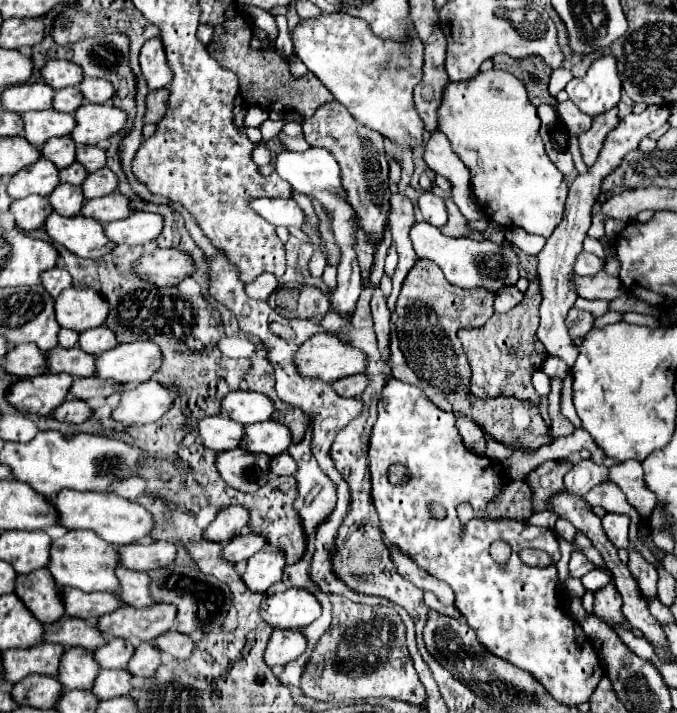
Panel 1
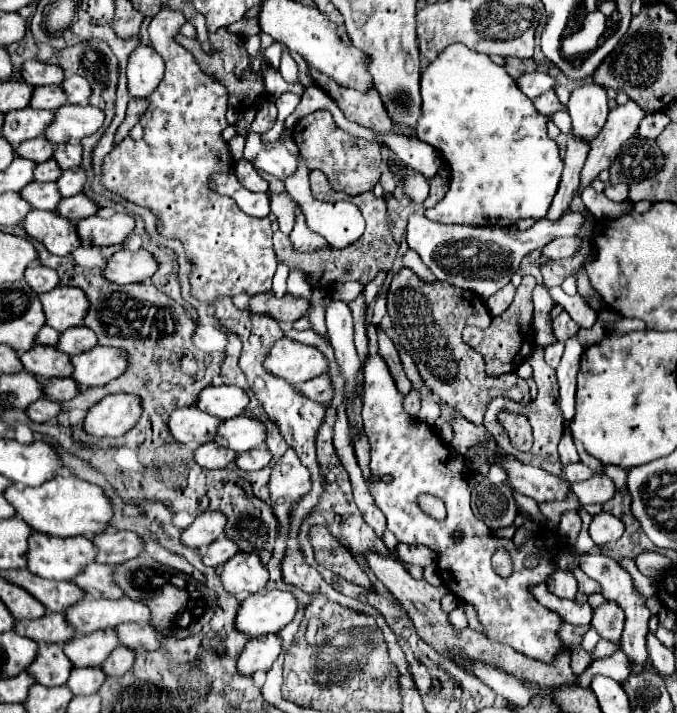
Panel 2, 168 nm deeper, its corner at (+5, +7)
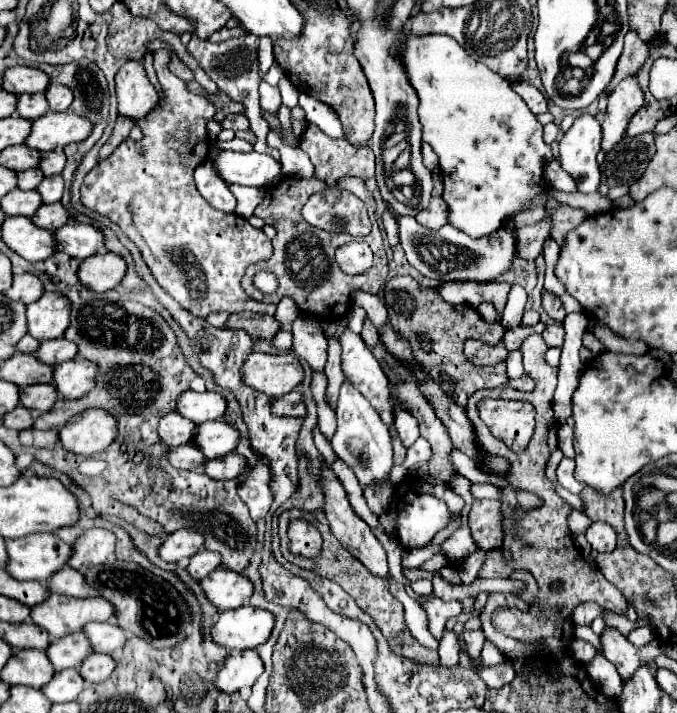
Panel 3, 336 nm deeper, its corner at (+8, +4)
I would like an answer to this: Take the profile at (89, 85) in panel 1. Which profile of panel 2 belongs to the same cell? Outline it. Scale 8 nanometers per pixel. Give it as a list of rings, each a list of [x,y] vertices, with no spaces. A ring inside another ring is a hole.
[[[69,75],[63,85],[61,85],[67,93],[67,103],[77,103],[77,105],[89,105],[89,97],[91,97],[91,85],[85,77],[79,75]]]

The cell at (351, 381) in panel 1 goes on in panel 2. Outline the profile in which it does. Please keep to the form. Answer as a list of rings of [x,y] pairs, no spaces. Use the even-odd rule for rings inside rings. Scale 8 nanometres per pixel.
[[[327,373],[325,375],[319,375],[319,377],[311,379],[311,381],[305,381],[299,389],[309,399],[319,401],[319,403],[325,403],[325,405],[333,399],[333,385],[331,385],[331,377]]]

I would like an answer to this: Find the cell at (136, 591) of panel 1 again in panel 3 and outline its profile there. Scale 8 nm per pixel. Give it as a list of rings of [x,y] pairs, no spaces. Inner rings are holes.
[[[60,568],[56,576],[48,582],[48,592],[50,594],[64,594],[64,596],[74,596],[74,598],[92,598],[98,596],[92,588],[88,588],[84,576],[76,572],[74,568]]]

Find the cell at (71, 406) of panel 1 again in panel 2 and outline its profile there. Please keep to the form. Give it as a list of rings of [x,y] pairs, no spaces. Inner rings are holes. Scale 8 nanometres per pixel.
[[[47,397],[31,403],[27,407],[27,415],[31,421],[37,421],[37,423],[45,423],[45,421],[53,421],[57,419],[57,415],[61,413],[61,403],[57,401],[51,401]]]

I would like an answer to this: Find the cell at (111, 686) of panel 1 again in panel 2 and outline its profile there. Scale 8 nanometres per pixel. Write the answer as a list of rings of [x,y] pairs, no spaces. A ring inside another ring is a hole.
[[[73,669],[67,687],[73,691],[73,695],[93,695],[99,691],[105,679],[107,675],[103,669]]]

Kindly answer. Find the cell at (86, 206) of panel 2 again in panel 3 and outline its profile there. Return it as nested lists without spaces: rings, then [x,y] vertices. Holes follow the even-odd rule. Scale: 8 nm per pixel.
[[[60,202],[56,204],[42,204],[38,210],[36,210],[36,216],[32,216],[32,222],[38,226],[38,228],[44,228],[44,230],[50,230],[54,232],[56,228],[64,226],[70,222],[70,214],[64,210],[64,206]]]

